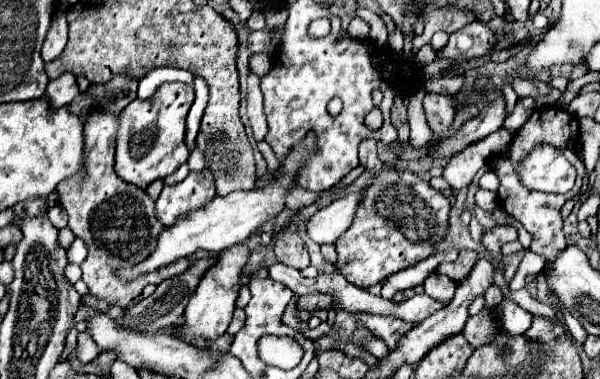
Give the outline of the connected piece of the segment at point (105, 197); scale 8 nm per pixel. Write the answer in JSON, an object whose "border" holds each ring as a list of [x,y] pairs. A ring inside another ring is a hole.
{"border":[[[94,111],[88,115],[84,125],[84,163],[80,175],[74,175],[72,179],[60,183],[56,191],[60,193],[60,205],[68,211],[70,223],[68,227],[76,237],[82,237],[88,245],[88,257],[84,259],[82,267],[82,281],[88,285],[90,293],[108,305],[120,305],[126,307],[132,299],[136,299],[146,285],[160,285],[166,279],[172,279],[180,273],[184,273],[190,267],[190,259],[182,259],[178,263],[172,263],[170,267],[158,269],[154,273],[142,275],[136,281],[124,283],[120,281],[114,271],[118,267],[134,265],[146,259],[154,247],[160,231],[164,225],[154,217],[154,201],[148,197],[148,193],[136,185],[124,183],[118,179],[114,171],[114,147],[116,147],[116,129],[118,129],[118,117],[114,113],[100,113]]]}

